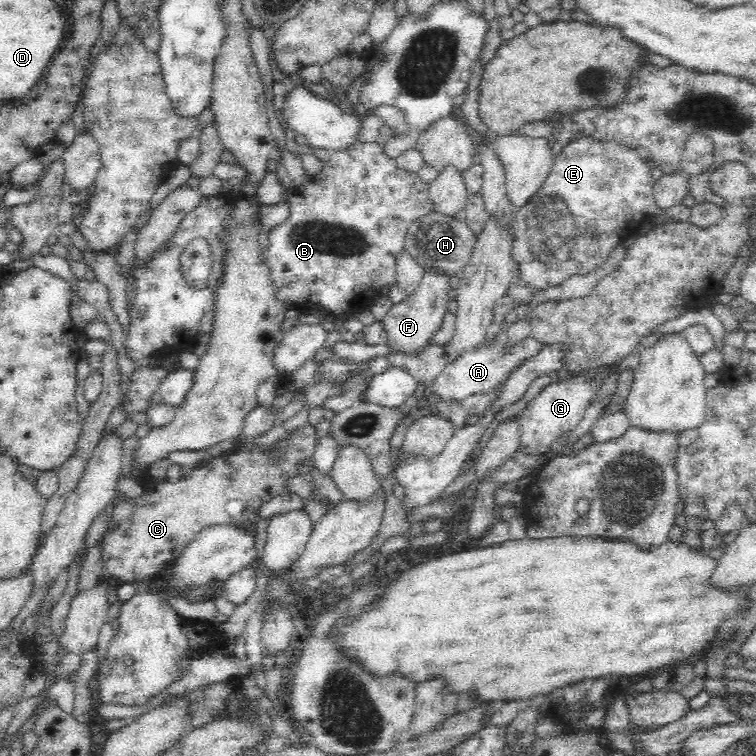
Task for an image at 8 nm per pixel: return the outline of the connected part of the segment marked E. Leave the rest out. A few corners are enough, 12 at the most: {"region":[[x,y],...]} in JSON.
{"region":[[568,144],[515,214],[534,289],[597,271],[667,214],[647,163]]}

